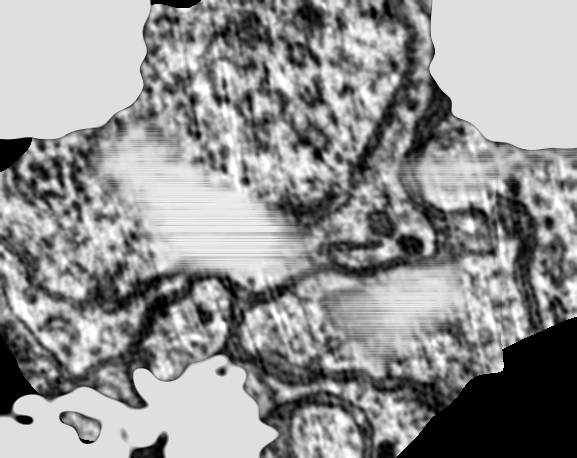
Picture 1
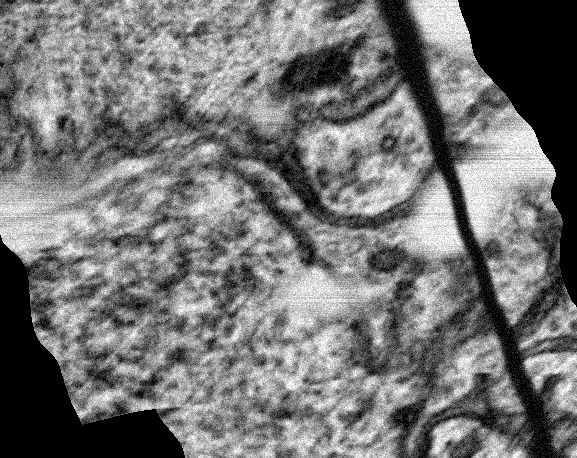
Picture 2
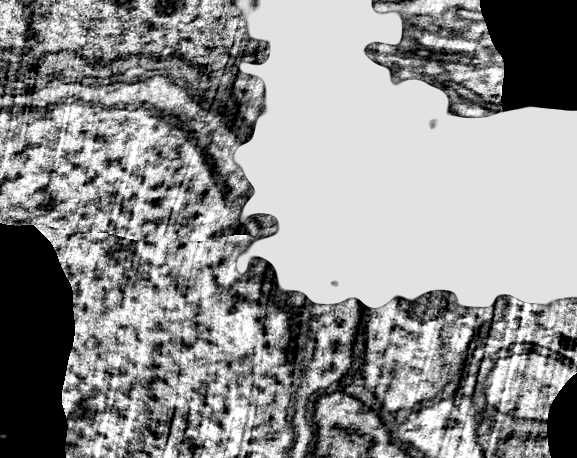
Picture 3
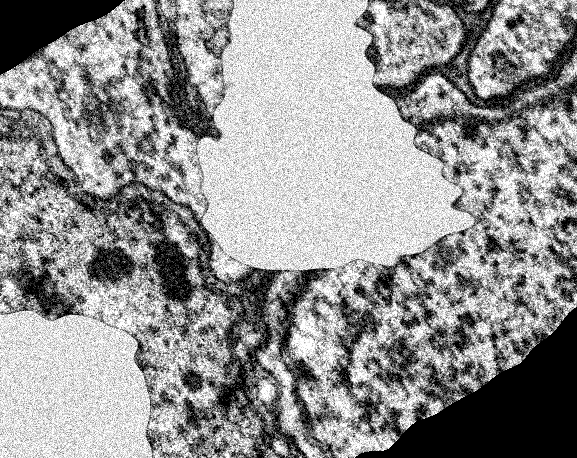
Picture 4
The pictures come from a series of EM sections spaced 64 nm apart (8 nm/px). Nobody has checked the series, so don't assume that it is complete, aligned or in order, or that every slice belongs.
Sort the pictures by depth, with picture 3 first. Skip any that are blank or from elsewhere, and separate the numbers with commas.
3, 1, 4, 2

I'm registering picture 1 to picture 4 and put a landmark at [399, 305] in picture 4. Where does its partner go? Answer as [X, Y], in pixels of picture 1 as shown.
[302, 75]

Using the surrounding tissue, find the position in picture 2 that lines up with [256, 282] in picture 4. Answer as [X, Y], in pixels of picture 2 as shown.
[287, 164]

